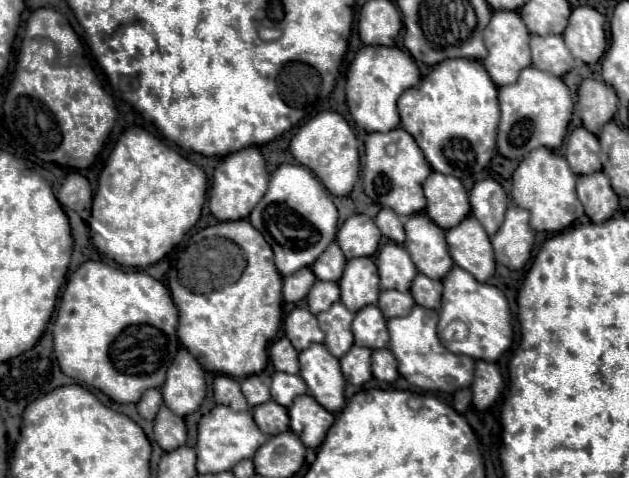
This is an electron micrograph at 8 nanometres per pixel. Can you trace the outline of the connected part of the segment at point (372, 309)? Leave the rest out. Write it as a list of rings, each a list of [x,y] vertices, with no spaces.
[[[367,305],[355,313],[353,321],[355,345],[369,349],[383,349],[389,343],[387,321],[377,305]]]

